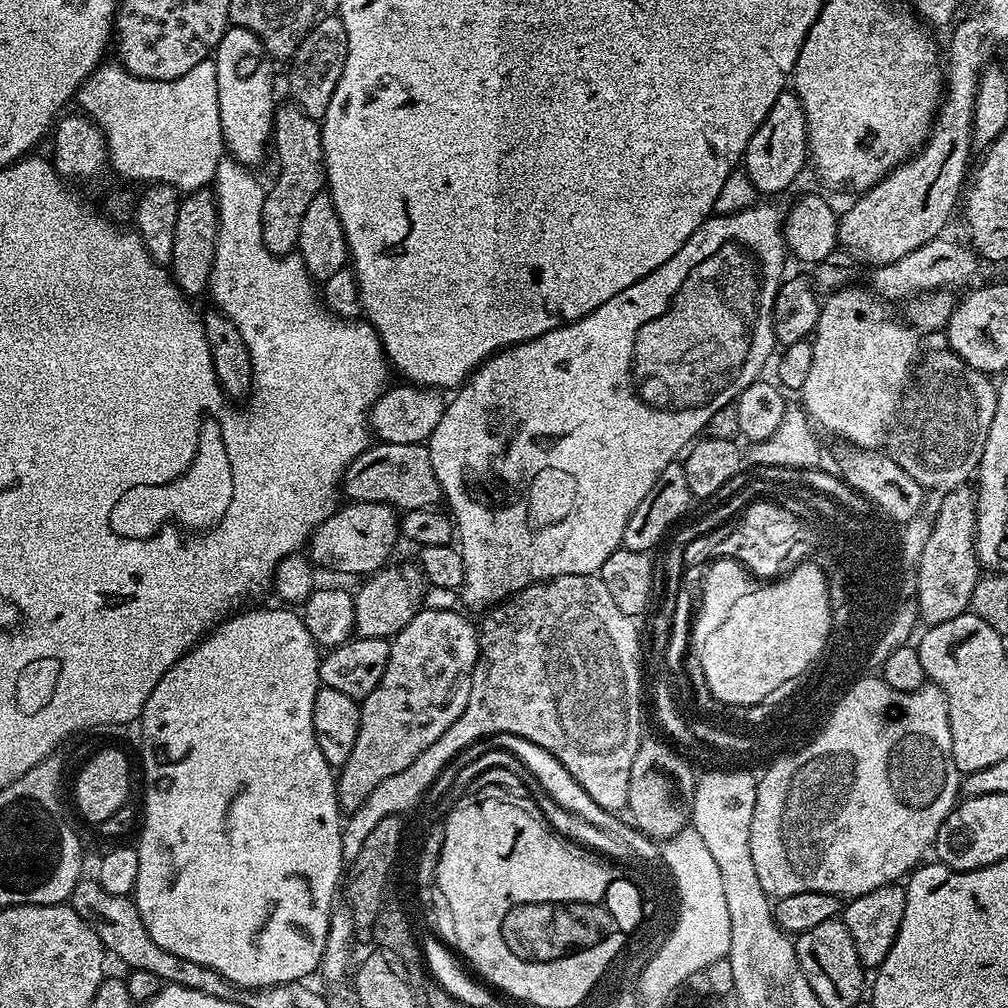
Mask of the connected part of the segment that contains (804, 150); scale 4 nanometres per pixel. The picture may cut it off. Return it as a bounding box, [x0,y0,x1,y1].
[742,90,809,193]

